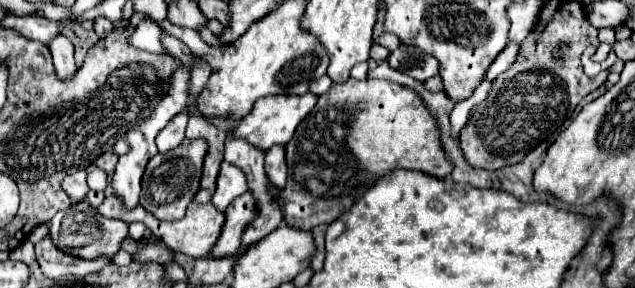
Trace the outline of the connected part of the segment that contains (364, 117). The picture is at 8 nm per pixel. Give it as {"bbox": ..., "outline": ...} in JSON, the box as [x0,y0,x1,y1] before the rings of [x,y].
{"bbox":[280,78,452,230],"outline":[[[350,78],[344,84],[334,84],[328,94],[318,98],[312,114],[300,122],[292,140],[286,144],[286,162],[288,162],[288,182],[280,194],[284,202],[284,220],[286,224],[302,230],[310,230],[320,224],[332,224],[344,210],[352,208],[352,202],[372,188],[372,182],[388,170],[408,168],[422,170],[436,178],[446,178],[452,174],[452,160],[444,154],[440,140],[440,128],[432,112],[414,90],[396,86],[388,80],[354,80]]]}

